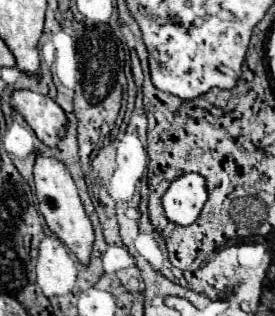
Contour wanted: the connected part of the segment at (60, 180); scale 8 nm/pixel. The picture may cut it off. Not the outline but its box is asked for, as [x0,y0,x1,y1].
[34,155,94,265]

